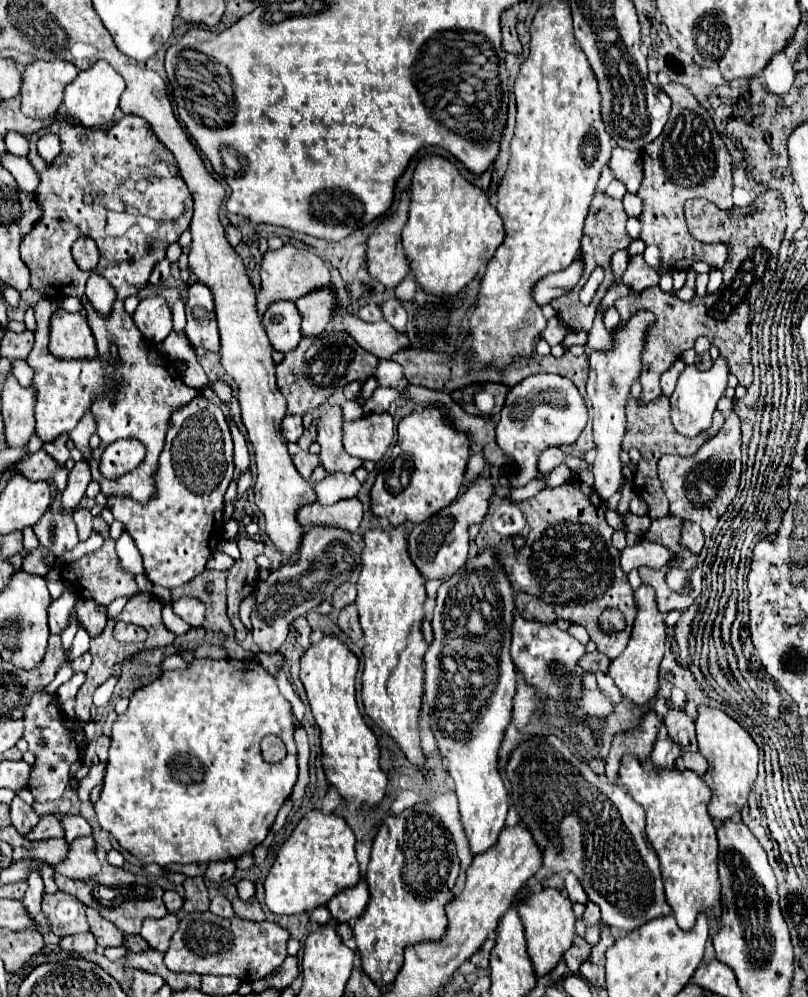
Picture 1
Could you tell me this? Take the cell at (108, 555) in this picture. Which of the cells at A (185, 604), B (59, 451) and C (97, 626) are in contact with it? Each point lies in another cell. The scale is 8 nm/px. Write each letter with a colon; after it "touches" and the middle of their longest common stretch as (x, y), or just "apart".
A: apart
B: apart
C: touches (92, 599)

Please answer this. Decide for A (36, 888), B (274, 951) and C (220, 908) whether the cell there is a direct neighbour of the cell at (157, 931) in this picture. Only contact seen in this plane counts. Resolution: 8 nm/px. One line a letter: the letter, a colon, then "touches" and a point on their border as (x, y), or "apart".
A: apart
B: touches (173, 933)
C: apart

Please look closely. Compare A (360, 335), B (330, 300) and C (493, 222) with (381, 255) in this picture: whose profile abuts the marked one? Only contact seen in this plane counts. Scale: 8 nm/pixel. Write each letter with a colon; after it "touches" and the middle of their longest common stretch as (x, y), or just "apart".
A: apart
B: apart
C: touches (401, 234)

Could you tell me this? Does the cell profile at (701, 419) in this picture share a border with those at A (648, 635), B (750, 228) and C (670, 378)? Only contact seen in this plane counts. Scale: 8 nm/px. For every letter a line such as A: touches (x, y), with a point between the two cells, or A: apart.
A: apart
B: touches (726, 363)
C: touches (677, 381)

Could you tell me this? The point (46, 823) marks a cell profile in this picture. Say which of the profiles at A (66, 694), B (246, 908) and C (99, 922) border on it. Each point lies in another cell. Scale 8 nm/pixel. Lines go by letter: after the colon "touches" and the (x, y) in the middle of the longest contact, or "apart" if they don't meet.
A: apart
B: apart
C: apart

